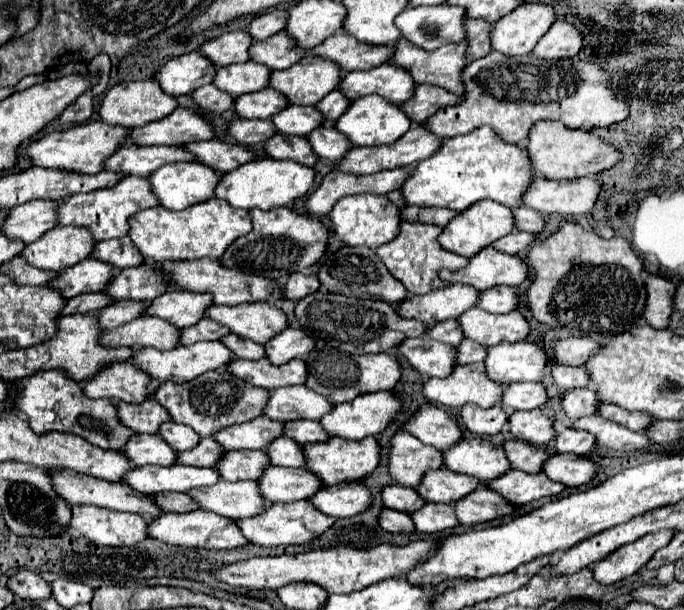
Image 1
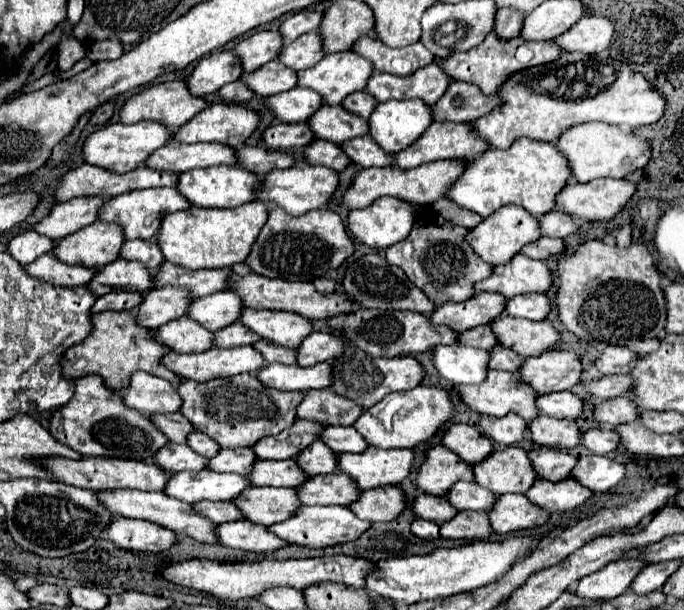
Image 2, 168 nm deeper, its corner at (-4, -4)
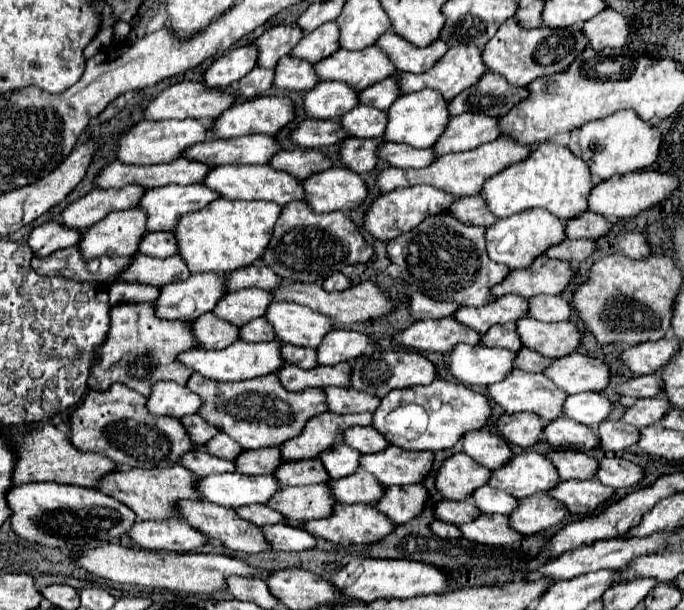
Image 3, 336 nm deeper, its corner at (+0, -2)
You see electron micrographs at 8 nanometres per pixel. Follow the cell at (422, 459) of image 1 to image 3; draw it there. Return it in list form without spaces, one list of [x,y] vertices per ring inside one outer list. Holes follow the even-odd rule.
[[[465,452],[445,458],[437,476],[435,488],[447,500],[467,500],[473,490],[487,484],[489,470],[473,462]]]

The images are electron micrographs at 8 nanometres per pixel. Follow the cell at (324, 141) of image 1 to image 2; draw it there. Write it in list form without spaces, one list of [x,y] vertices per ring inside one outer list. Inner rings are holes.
[[[369,136],[347,140],[341,144],[341,148],[353,160],[353,164],[357,164],[361,168],[393,166],[393,156],[389,152],[385,152],[383,148],[379,148],[377,144],[373,144],[373,140],[369,140]]]

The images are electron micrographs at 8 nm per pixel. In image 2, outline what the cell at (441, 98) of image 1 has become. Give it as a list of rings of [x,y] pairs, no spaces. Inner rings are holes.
[[[451,82],[445,96],[433,106],[433,118],[437,122],[475,122],[501,106],[501,96],[483,94],[475,84]]]

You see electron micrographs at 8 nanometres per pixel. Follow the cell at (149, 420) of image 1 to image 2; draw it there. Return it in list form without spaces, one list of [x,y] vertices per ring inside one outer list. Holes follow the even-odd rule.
[[[181,412],[157,414],[157,416],[151,416],[151,420],[169,438],[169,442],[175,442],[175,444],[187,444],[189,432],[195,430],[193,424],[189,420],[185,420],[185,416]]]

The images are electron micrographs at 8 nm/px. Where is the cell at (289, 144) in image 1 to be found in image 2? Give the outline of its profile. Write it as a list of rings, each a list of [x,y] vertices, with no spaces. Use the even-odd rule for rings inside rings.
[[[315,140],[303,150],[303,158],[309,164],[321,164],[343,172],[349,166],[349,158],[341,152],[341,144],[333,144],[327,140]]]

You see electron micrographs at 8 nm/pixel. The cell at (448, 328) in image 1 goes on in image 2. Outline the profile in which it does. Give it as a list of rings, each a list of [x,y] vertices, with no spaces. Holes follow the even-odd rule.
[[[477,326],[473,330],[459,334],[459,344],[471,346],[471,348],[483,348],[491,350],[497,344],[497,338],[493,336],[493,330],[489,326]]]

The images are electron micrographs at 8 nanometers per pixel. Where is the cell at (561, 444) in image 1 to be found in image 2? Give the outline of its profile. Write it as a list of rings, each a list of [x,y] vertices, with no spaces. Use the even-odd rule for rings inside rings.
[[[591,428],[583,434],[585,448],[593,454],[609,454],[619,446],[619,436],[615,430],[605,428]]]

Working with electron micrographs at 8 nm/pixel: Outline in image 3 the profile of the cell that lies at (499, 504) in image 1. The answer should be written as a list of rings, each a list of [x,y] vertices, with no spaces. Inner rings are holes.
[[[533,494],[517,500],[515,510],[509,514],[509,526],[527,536],[559,524],[565,518],[565,506],[557,504],[547,494]]]

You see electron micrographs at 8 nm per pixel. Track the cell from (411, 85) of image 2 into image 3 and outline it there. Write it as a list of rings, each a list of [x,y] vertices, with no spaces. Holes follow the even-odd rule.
[[[453,46],[453,48],[447,50],[447,54],[443,58],[439,58],[435,62],[435,66],[431,70],[427,70],[423,74],[397,72],[397,74],[393,74],[393,78],[397,80],[397,86],[399,86],[401,94],[431,88],[431,90],[441,92],[445,100],[453,100],[461,90],[473,86],[473,82],[477,82],[477,78],[481,78],[483,72],[485,72],[485,66],[481,62],[481,50],[477,46]]]

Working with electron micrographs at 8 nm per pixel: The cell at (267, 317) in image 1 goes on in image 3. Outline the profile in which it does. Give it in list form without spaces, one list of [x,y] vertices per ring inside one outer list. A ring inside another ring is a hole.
[[[271,302],[265,320],[273,326],[279,340],[309,348],[317,348],[317,342],[333,328],[329,318],[293,302]]]

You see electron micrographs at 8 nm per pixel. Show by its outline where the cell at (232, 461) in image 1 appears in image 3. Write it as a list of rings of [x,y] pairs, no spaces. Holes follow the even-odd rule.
[[[295,460],[283,462],[275,468],[273,476],[283,486],[301,486],[301,484],[321,484],[329,480],[327,470],[321,466],[321,460]]]

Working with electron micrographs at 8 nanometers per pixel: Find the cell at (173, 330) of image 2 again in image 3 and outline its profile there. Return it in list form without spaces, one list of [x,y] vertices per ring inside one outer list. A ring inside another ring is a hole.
[[[211,312],[199,316],[191,322],[193,336],[197,340],[197,348],[225,348],[237,340],[237,326],[229,326],[229,322],[221,322],[221,318],[213,318]]]

